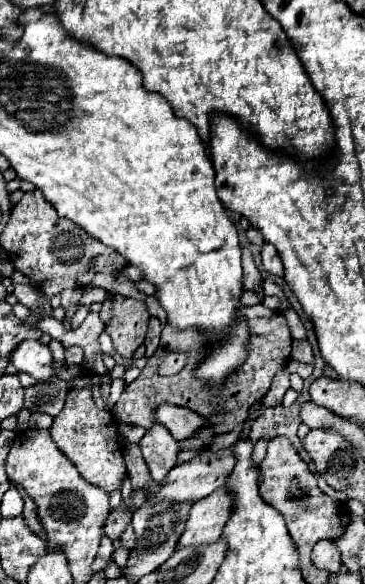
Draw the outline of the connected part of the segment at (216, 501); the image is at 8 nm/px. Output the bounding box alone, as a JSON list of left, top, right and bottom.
[177,489,231,549]

